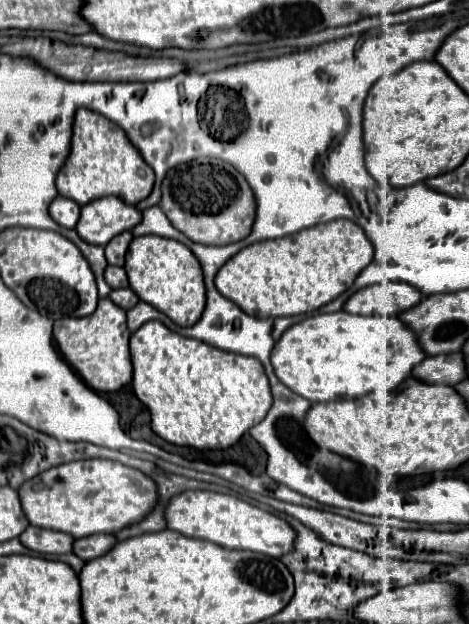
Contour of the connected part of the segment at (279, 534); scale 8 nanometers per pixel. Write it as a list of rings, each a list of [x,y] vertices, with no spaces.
[[[184,491],[170,499],[164,509],[166,527],[186,537],[204,539],[226,549],[248,549],[270,557],[282,557],[290,551],[294,541],[294,529],[280,517],[258,509],[238,497],[222,495],[214,491]]]

